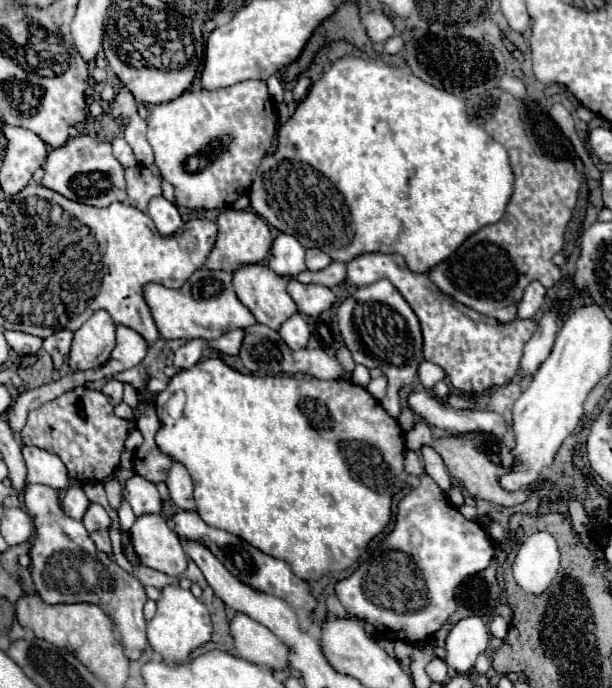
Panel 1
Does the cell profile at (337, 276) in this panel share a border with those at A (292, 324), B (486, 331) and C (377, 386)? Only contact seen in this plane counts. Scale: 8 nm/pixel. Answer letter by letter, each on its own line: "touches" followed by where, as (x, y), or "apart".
A: apart
B: touches (346, 273)
C: apart

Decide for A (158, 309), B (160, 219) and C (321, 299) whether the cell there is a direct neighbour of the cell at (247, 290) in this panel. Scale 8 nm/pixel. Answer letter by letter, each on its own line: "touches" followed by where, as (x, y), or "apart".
A: touches (241, 301)
B: apart
C: touches (291, 296)

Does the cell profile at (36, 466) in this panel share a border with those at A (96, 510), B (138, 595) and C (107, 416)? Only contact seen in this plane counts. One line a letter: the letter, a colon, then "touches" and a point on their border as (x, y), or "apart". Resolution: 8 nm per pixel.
A: apart
B: touches (44, 484)
C: touches (55, 455)

